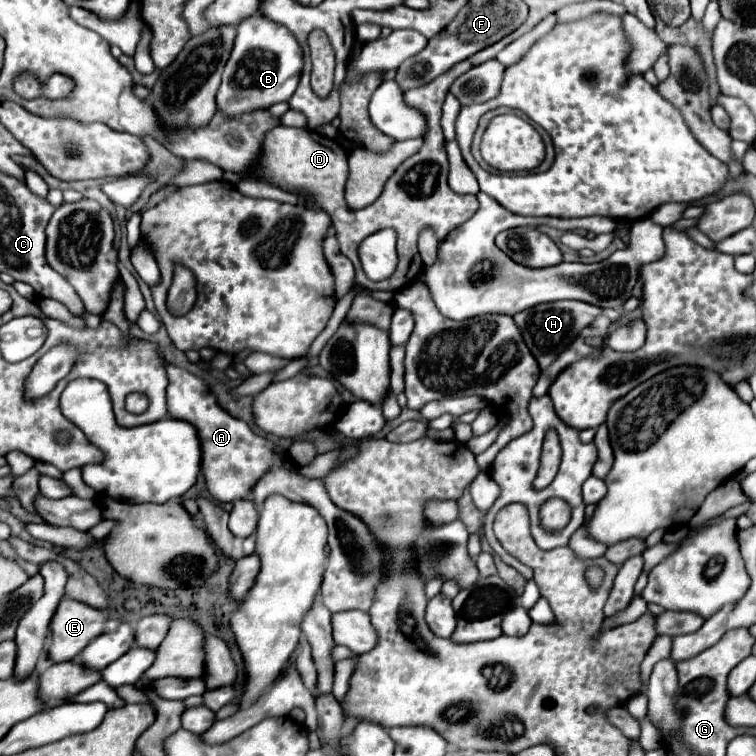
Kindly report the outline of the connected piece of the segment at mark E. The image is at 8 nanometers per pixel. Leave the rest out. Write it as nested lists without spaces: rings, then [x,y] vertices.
[[[63,599],[49,625],[51,647],[47,657],[55,663],[75,659],[95,637],[103,633],[105,613],[75,599]]]

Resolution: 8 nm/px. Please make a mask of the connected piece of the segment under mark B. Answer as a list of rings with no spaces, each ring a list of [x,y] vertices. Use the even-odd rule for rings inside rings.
[[[251,15],[237,27],[233,53],[223,71],[223,83],[217,93],[217,107],[227,115],[241,115],[255,109],[287,101],[301,79],[303,51],[287,27],[273,23],[263,15]]]

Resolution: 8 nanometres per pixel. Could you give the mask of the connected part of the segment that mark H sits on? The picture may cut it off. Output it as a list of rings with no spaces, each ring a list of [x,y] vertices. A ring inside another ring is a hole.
[[[553,301],[553,303],[539,303],[537,307],[525,309],[517,315],[513,315],[513,319],[521,329],[529,351],[533,353],[533,357],[537,357],[539,367],[545,369],[601,313],[603,313],[601,307],[593,307],[593,305],[581,303],[581,301]],[[559,345],[561,345],[561,349],[559,349]]]

